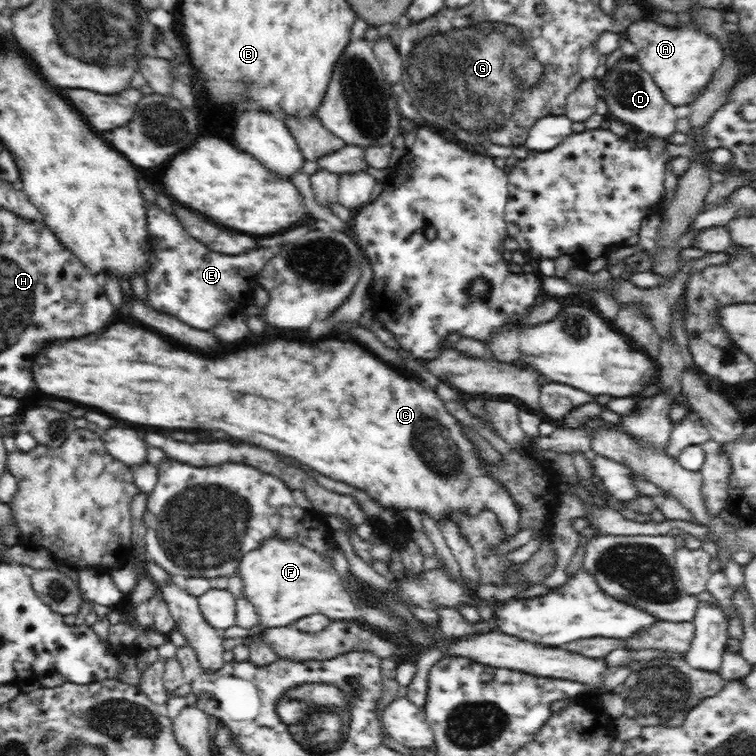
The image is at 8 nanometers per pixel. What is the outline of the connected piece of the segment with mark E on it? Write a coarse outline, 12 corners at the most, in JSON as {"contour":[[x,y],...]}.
{"contour":[[148,204],[147,303],[208,330],[253,300],[270,248],[214,252]]}

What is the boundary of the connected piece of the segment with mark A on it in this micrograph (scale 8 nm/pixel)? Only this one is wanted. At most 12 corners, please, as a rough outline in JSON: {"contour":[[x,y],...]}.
{"contour":[[632,21],[637,63],[685,112],[724,62],[688,24]]}

